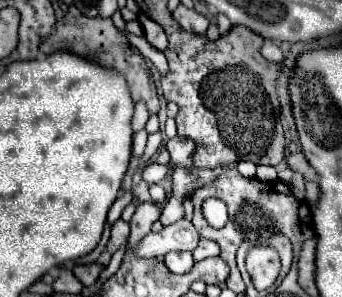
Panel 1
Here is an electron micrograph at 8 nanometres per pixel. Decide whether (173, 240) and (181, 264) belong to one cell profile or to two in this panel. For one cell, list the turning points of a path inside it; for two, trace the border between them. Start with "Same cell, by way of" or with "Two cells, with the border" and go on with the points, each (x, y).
Two cells, with the border (163, 256), (166, 255), (166, 253), (172, 251), (192, 252)

